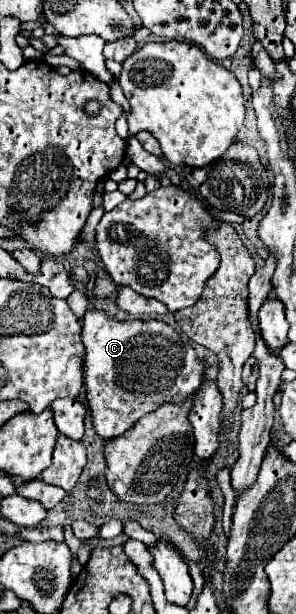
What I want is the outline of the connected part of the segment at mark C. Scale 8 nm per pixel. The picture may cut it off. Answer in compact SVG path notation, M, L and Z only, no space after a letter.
M91 309L83 317L81 339L85 345L85 397L89 401L91 415L95 417L95 431L105 439L123 435L135 425L135 421L155 411L163 403L181 403L187 395L199 389L203 375L207 373L207 365L197 357L195 349L185 345L179 333L163 321L135 319L129 323L119 323L103 311Z

